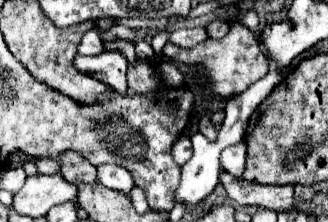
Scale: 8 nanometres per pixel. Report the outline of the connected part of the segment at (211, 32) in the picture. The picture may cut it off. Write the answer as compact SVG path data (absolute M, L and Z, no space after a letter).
M214 20L214 22L210 22L210 24L206 26L208 36L210 36L210 38L216 38L216 40L220 40L220 38L228 32L228 28L230 28L230 22L226 22L226 20Z

